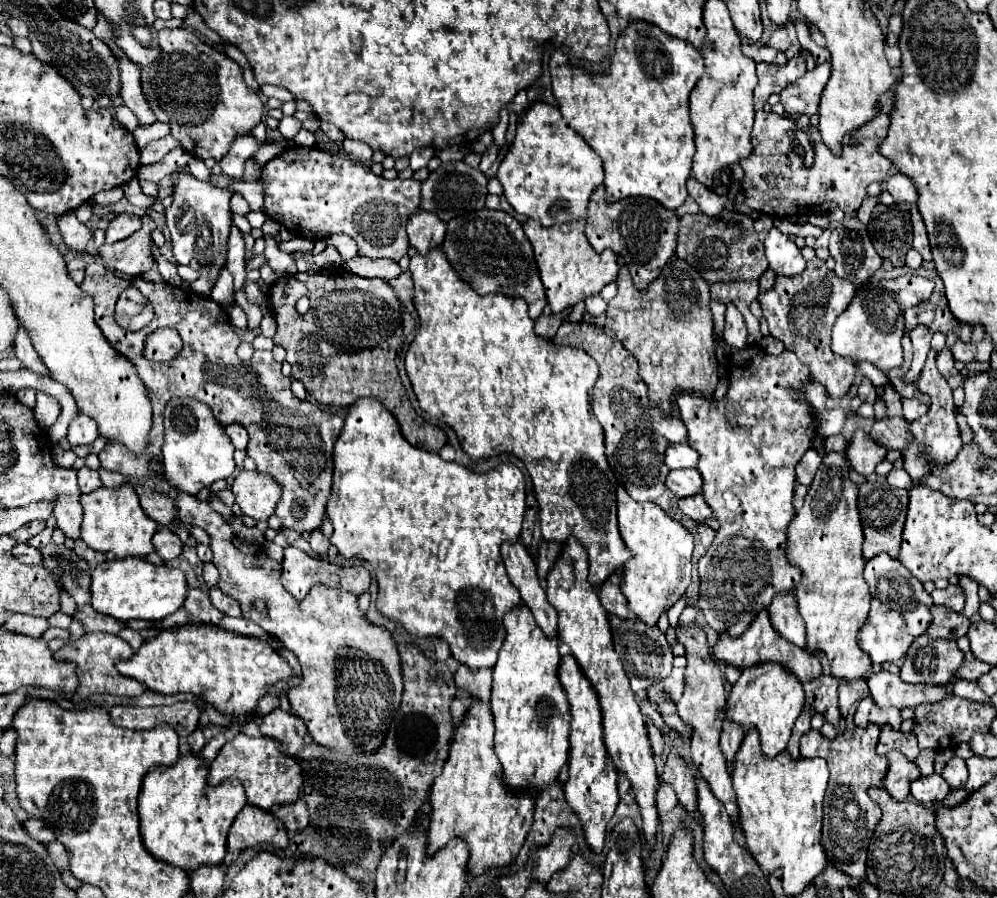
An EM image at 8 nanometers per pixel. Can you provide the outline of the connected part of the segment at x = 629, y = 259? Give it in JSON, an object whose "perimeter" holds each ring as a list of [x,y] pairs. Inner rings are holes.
{"perimeter":[[[604,188],[596,190],[592,202],[588,204],[588,220],[586,220],[586,238],[594,252],[612,250],[622,264],[630,270],[634,286],[638,290],[646,290],[652,280],[658,278],[668,258],[676,250],[678,236],[678,216],[674,210],[664,210],[658,202],[648,198],[624,198],[624,202],[616,202],[616,206],[608,206],[604,202]]]}

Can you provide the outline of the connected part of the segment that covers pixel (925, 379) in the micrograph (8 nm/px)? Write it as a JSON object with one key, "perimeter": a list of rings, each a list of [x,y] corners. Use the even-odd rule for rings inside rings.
{"perimeter":[[[934,350],[928,352],[928,360],[924,364],[924,370],[922,370],[916,386],[920,392],[930,396],[930,410],[928,410],[928,414],[924,414],[922,418],[918,418],[916,422],[912,422],[908,426],[912,438],[910,438],[908,446],[902,450],[904,470],[912,478],[912,484],[920,484],[928,474],[932,474],[932,472],[928,472],[930,468],[938,468],[938,466],[954,462],[954,458],[958,456],[958,452],[962,448],[960,430],[958,430],[956,416],[954,416],[952,388],[948,386],[948,382],[944,380],[944,376],[936,368],[936,352]]]}

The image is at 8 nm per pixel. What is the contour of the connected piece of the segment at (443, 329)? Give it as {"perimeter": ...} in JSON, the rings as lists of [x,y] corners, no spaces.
{"perimeter":[[[440,248],[426,256],[416,254],[410,260],[410,272],[416,286],[414,306],[420,316],[420,328],[406,354],[406,372],[420,408],[432,418],[446,422],[470,458],[488,458],[504,452],[518,456],[534,482],[542,538],[558,544],[564,544],[568,536],[578,538],[590,560],[588,582],[600,586],[612,572],[624,566],[630,550],[618,532],[618,484],[604,454],[604,430],[590,410],[590,390],[600,376],[596,360],[580,348],[556,346],[536,336],[534,322],[528,318],[528,306],[522,298],[476,294],[452,272]]]}

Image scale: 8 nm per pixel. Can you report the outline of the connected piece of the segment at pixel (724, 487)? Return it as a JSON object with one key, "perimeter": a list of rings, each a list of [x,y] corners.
{"perimeter":[[[720,340],[720,346],[724,348],[724,352],[730,356],[730,388],[726,392],[726,396],[722,400],[704,400],[700,396],[692,396],[692,394],[680,394],[676,396],[676,404],[680,406],[680,416],[682,416],[682,422],[686,424],[688,428],[688,438],[690,438],[690,446],[700,454],[700,460],[698,460],[698,470],[702,474],[702,496],[704,500],[708,502],[708,506],[712,508],[714,512],[714,518],[720,522],[720,528],[716,532],[716,538],[712,542],[712,546],[708,548],[708,552],[700,558],[698,562],[698,568],[700,568],[700,598],[698,598],[698,608],[702,610],[708,626],[712,630],[716,630],[718,634],[730,634],[730,638],[738,638],[740,634],[746,632],[746,628],[754,622],[754,618],[766,610],[772,602],[772,598],[780,592],[792,592],[796,590],[796,586],[800,584],[802,580],[802,574],[800,574],[800,568],[792,566],[788,560],[786,560],[786,530],[788,530],[788,524],[792,522],[794,518],[794,506],[792,506],[792,498],[794,498],[794,486],[796,486],[796,464],[800,462],[800,458],[804,456],[804,452],[812,446],[812,438],[816,434],[816,422],[810,414],[810,408],[806,404],[798,404],[790,398],[790,392],[788,388],[798,388],[800,394],[804,396],[802,388],[804,388],[804,382],[808,380],[808,366],[804,366],[796,354],[792,352],[782,352],[782,356],[770,356],[766,354],[760,346],[746,346],[744,350],[732,350],[726,342]]]}

